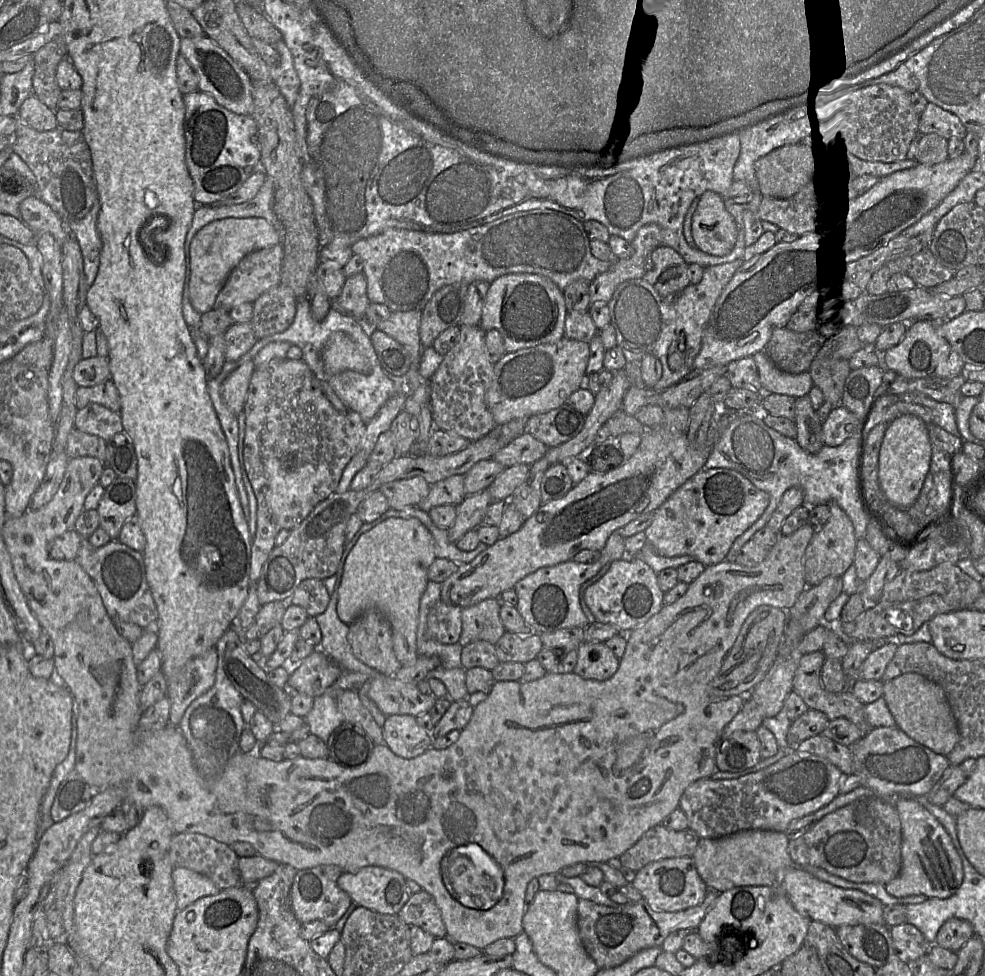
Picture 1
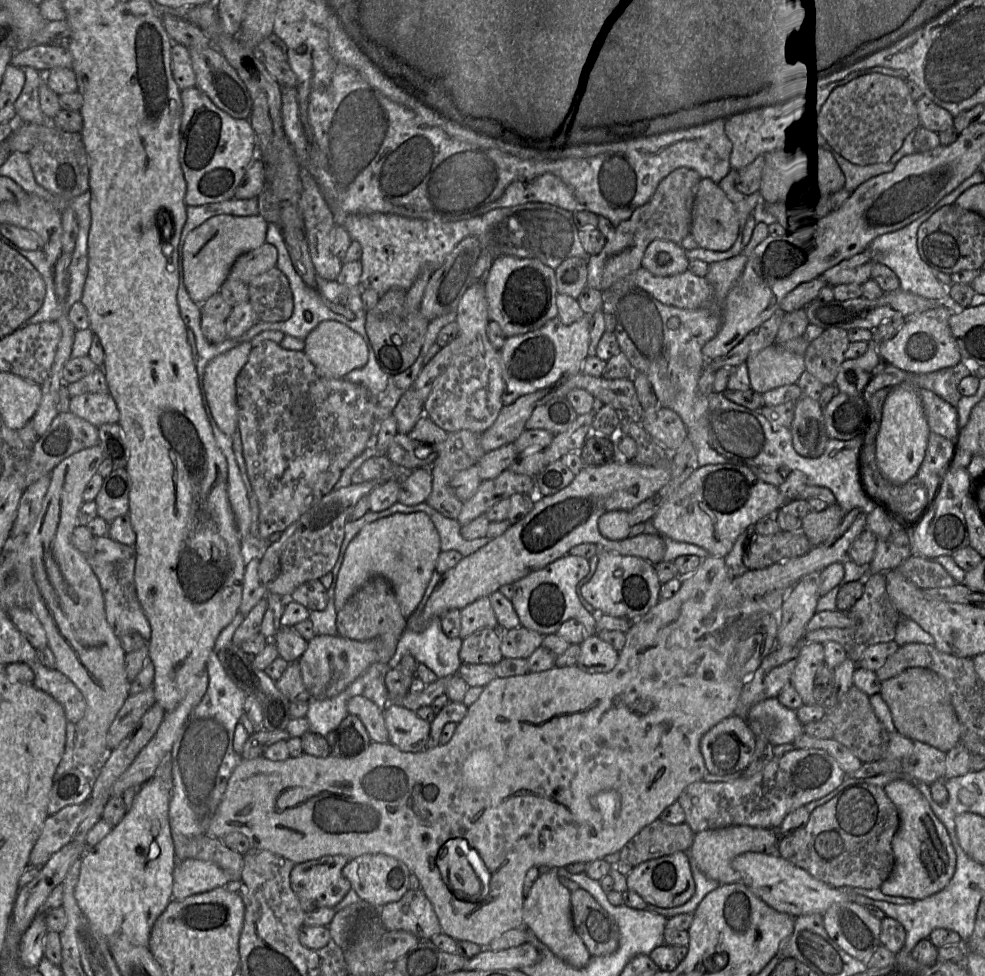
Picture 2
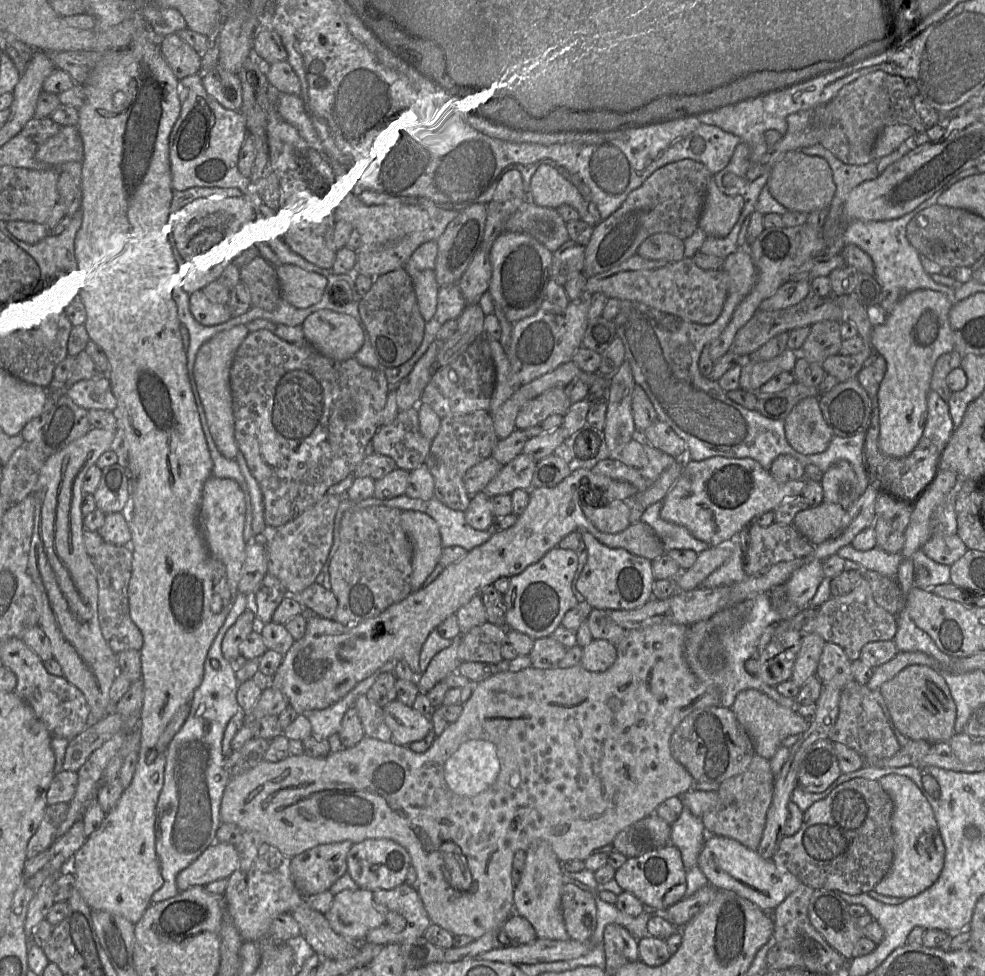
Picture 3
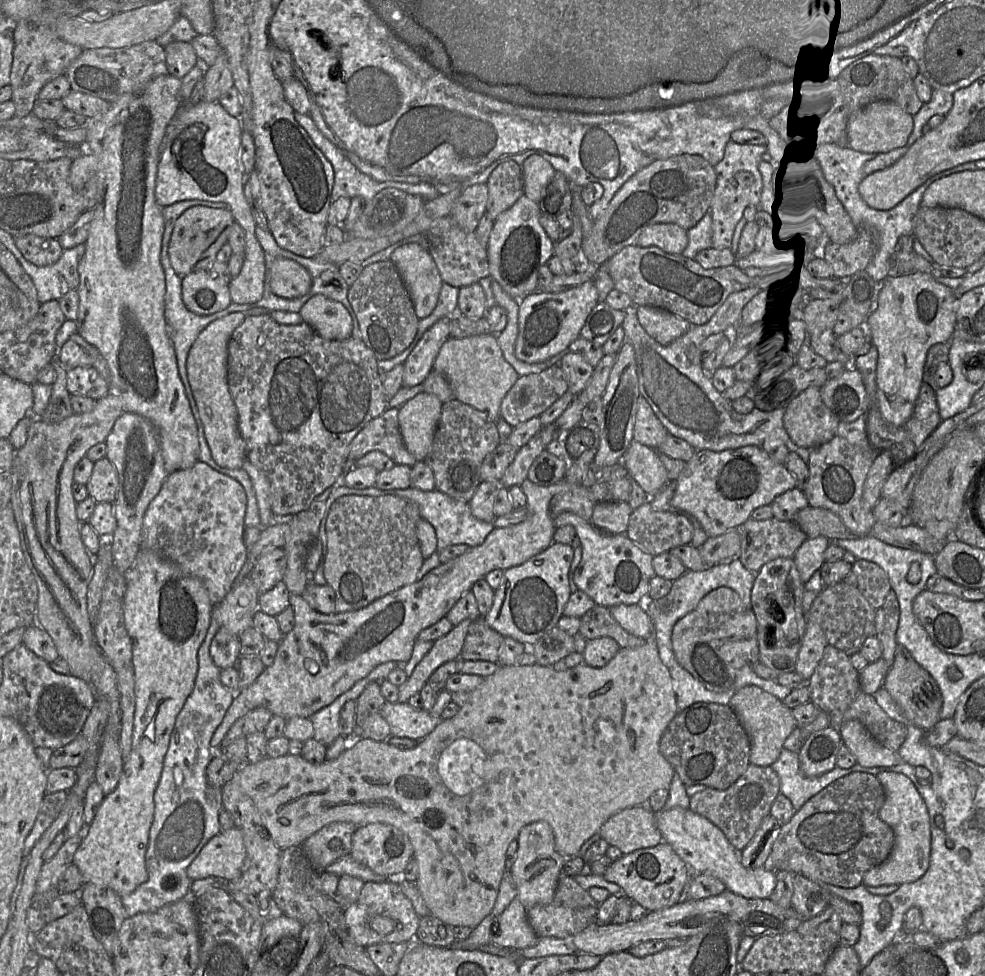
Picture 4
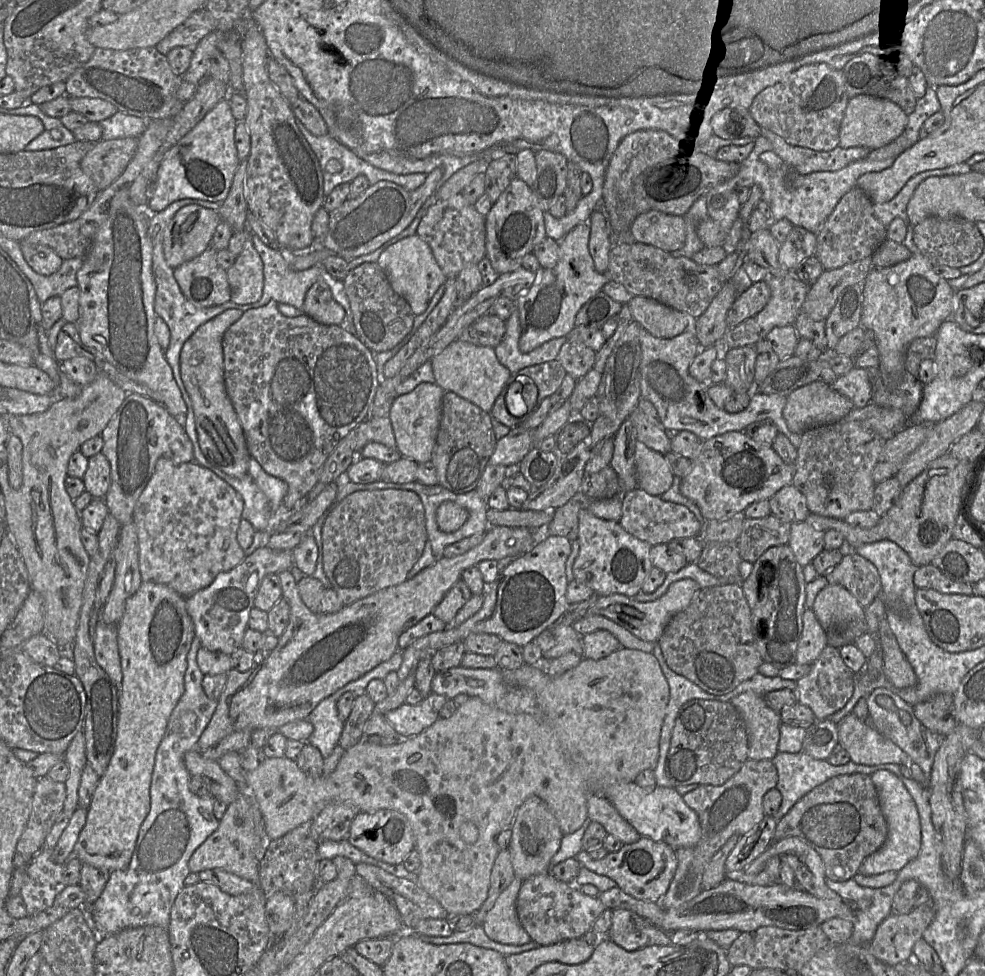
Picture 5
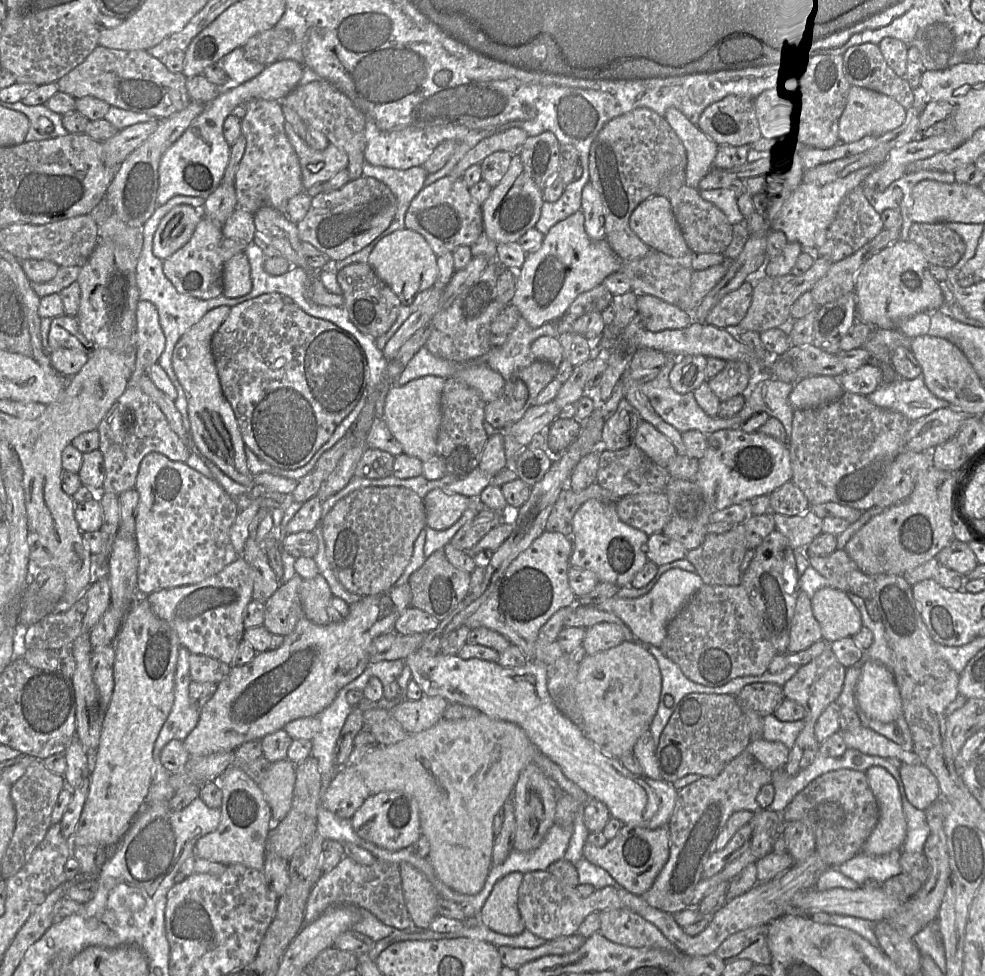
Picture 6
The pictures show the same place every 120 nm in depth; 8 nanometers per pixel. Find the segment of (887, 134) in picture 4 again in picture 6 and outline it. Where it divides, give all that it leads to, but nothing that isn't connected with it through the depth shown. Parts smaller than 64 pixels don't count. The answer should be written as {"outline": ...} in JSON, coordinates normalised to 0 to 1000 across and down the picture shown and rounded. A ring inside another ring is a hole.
{"outline":[[[864,88],[857,114],[852,124],[852,147],[863,147],[878,139],[894,139],[914,130],[920,122],[920,112],[898,96]]]}

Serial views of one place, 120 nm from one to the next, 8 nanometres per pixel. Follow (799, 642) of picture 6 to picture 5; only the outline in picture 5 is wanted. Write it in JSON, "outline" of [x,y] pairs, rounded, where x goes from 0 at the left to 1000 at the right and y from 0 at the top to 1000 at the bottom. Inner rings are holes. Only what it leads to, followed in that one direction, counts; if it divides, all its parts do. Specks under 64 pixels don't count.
{"outline":[[[818,623],[815,628],[815,644],[807,679],[824,681],[840,661],[839,647],[831,638],[825,624]]]}

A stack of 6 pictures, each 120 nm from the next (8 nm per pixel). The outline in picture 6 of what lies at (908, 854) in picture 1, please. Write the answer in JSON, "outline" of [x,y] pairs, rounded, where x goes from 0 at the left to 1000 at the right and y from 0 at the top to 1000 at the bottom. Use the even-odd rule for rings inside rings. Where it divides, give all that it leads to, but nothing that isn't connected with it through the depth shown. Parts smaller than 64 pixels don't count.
{"outline":[[[885,786],[878,793],[892,825],[892,840],[878,864],[876,873],[895,877],[907,871],[916,872],[921,842],[913,805],[909,797],[895,786]]]}

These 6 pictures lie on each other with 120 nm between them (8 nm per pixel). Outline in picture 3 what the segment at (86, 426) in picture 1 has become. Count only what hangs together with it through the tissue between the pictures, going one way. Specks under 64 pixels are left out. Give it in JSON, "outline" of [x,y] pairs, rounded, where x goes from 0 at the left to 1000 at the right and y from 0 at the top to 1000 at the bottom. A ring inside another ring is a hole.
{"outline":[[[109,385],[81,389],[69,398],[67,403],[78,415],[88,421],[103,419],[115,422],[119,417],[119,410]]]}

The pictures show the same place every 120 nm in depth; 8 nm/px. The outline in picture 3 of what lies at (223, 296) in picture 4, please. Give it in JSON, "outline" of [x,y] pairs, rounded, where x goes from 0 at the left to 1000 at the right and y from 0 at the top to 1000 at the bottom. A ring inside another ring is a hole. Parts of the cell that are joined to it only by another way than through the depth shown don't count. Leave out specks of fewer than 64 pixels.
{"outline":[[[206,296],[193,298],[192,316],[197,326],[208,334],[221,333],[236,326],[231,311],[213,308]]]}

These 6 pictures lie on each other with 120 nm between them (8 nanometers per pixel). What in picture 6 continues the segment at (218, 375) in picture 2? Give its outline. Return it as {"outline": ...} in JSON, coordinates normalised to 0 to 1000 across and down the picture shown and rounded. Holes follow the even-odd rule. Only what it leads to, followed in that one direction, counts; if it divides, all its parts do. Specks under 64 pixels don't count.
{"outline":[[[234,314],[216,316],[193,335],[177,356],[175,375],[189,406],[195,449],[204,465],[237,493],[253,499],[257,487],[251,477],[250,457],[237,419],[226,404],[214,360],[215,344],[229,328],[234,317]]]}

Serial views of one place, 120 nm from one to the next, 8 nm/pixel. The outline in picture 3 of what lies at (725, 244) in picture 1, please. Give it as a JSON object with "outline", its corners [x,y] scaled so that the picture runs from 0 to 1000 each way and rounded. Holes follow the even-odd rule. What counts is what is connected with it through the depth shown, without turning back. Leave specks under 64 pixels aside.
{"outline":[[[724,181],[719,186],[718,199],[710,232],[718,242],[737,243],[748,228],[755,210],[752,201],[740,201],[729,193]]]}

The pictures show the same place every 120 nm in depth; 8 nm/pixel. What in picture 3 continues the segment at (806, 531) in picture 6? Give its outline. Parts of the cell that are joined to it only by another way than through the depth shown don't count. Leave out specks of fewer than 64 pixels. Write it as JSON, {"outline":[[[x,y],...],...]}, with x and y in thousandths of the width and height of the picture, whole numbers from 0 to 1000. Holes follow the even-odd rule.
{"outline":[[[827,572],[819,573],[798,596],[799,612],[809,622],[817,624],[822,621],[837,592],[835,576]]]}

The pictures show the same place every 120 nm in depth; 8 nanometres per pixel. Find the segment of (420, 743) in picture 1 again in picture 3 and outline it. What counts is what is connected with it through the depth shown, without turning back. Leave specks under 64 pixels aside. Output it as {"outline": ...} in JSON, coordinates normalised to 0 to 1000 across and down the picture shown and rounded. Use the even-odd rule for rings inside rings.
{"outline":[[[404,717],[393,721],[389,725],[389,732],[398,751],[398,760],[408,764],[428,758],[439,748],[435,734]]]}

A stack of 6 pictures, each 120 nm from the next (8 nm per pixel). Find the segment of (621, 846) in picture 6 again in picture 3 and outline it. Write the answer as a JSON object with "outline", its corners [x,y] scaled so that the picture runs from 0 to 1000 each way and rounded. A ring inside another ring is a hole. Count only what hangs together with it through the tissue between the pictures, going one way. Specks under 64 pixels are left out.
{"outline":[[[682,865],[638,879],[624,891],[623,902],[632,911],[667,933],[676,933],[689,924],[697,911],[695,890],[689,871]]]}

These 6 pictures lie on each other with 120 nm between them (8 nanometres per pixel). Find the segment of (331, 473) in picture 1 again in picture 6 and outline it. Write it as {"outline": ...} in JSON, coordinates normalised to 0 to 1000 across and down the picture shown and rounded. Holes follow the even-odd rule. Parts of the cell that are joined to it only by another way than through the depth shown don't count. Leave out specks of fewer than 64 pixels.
{"outline":[[[283,300],[266,301],[236,314],[229,328],[215,344],[214,360],[226,404],[237,419],[249,457],[264,471],[281,481],[301,482],[312,475],[363,413],[366,410],[373,412],[376,379],[371,360],[361,346],[333,328],[313,323],[298,309],[290,311]]]}

